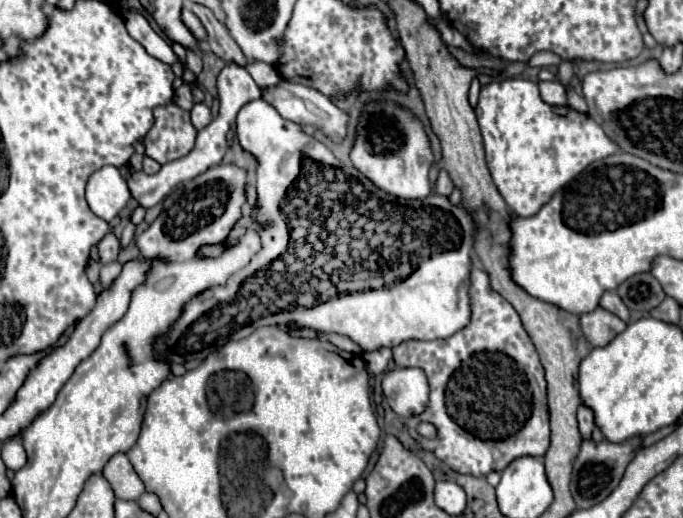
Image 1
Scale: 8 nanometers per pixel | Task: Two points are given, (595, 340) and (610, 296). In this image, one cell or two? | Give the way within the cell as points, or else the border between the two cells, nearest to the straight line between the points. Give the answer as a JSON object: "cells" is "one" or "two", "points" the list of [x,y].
{"cells":"two","points":[[599,306],[610,311],[613,315],[617,315],[619,319],[622,319],[627,324]]}

